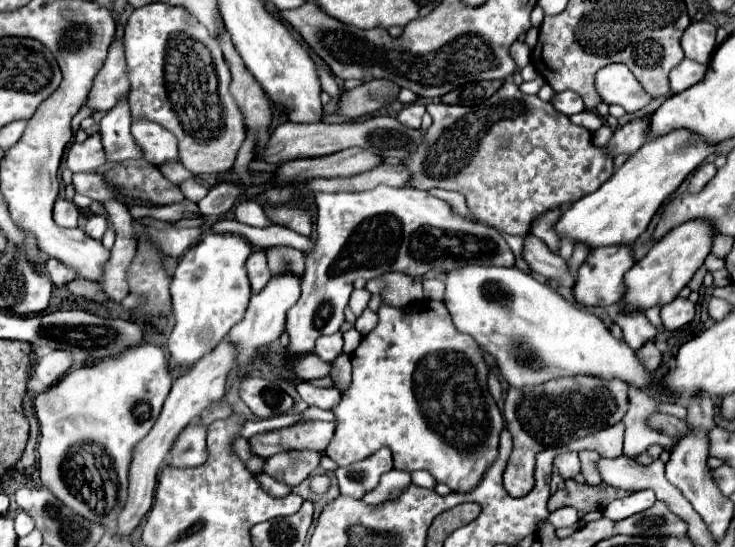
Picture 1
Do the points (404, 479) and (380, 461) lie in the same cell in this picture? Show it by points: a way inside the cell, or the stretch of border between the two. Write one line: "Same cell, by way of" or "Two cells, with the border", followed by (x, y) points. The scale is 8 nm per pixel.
Two cells, with the border (362, 500), (364, 495), (367, 495), (377, 487), (382, 475), (388, 473), (393, 468)

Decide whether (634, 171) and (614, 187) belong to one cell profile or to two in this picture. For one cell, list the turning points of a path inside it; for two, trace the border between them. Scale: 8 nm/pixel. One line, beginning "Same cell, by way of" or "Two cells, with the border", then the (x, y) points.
Same cell, by way of (624, 182)

